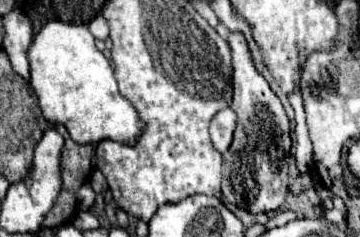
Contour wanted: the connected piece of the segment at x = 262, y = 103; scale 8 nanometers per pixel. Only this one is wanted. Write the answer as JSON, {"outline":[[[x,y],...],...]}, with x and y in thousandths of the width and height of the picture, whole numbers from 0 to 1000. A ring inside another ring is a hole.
{"outline":[[[633,135],[633,177],[644,203],[644,363],[650,422],[644,464],[661,489],[650,599],[622,650],[622,700],[633,700],[633,751],[617,759],[617,827],[694,895],[756,895],[789,861],[800,819],[800,667],[806,667],[806,506],[789,473],[778,414],[756,388],[739,329],[711,295],[694,236],[694,194],[672,135]],[[683,759],[706,759],[706,827],[683,861]]]}

